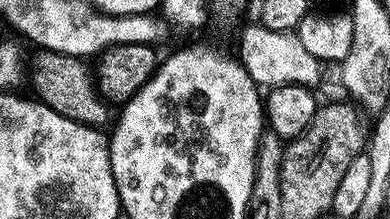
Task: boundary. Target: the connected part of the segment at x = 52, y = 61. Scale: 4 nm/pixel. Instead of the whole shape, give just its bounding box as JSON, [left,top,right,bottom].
[30,52,113,130]

